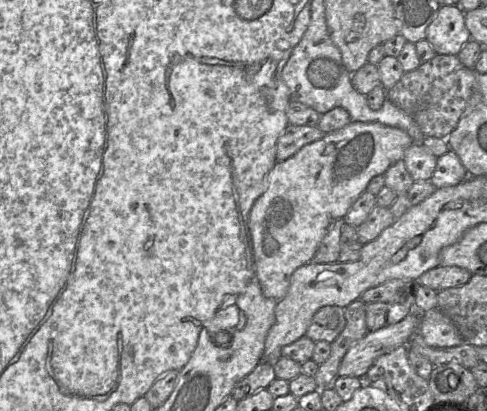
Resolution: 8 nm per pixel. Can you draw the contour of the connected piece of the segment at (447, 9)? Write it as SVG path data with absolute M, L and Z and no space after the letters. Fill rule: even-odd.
M441 5L435 18L426 30L426 40L436 54L458 55L463 45L471 39L465 25L464 11L458 5Z

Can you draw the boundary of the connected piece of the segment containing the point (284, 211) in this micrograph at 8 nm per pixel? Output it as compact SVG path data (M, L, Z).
M351 121L322 139L303 146L289 159L277 161L268 174L266 190L253 204L248 218L255 279L266 297L277 301L285 297L293 273L312 260L332 223L345 217L353 203L367 190L373 177L384 175L394 163L403 160L406 149L412 144L410 135L400 128L378 122Z

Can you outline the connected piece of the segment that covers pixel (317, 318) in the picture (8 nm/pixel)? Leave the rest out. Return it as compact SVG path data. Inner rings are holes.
M325 306L315 313L305 335L314 342L332 343L343 331L345 325L344 307Z

